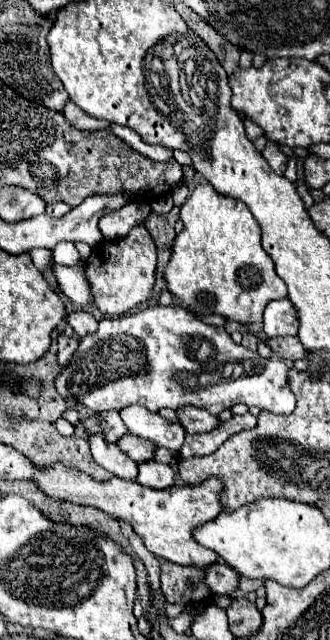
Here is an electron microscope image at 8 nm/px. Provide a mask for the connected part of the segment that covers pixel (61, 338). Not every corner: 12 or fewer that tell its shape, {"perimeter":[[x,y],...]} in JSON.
{"perimeter":[[58,335],[58,361],[62,367],[70,361],[78,337]]}

